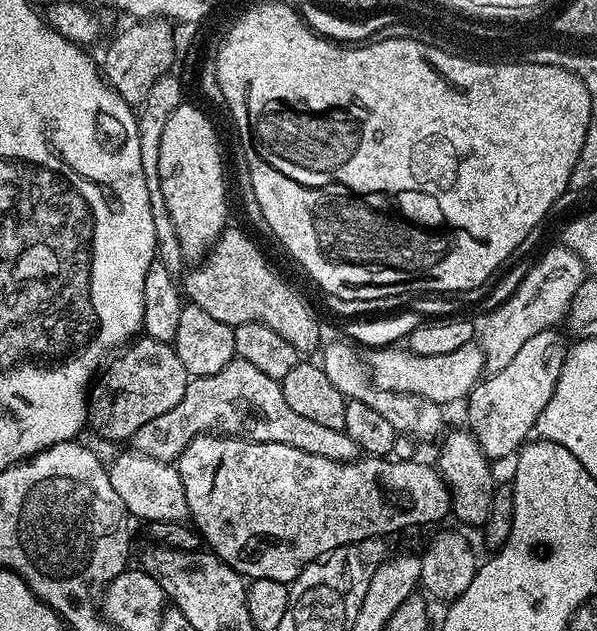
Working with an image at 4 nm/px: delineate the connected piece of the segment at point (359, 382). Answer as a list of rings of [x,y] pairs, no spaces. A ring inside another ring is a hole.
[[[340,340],[330,343],[327,341],[323,345],[320,352],[320,355],[322,354],[320,365],[326,378],[329,378],[345,399],[365,402],[366,406],[373,407],[378,414],[388,419],[390,426],[394,426],[398,434],[407,435],[417,441],[430,440],[437,435],[438,438],[443,433],[443,412],[445,411],[441,405],[431,402],[430,399],[422,395],[382,390],[371,378],[372,370],[369,363],[367,366],[356,352],[358,350],[349,341]]]

